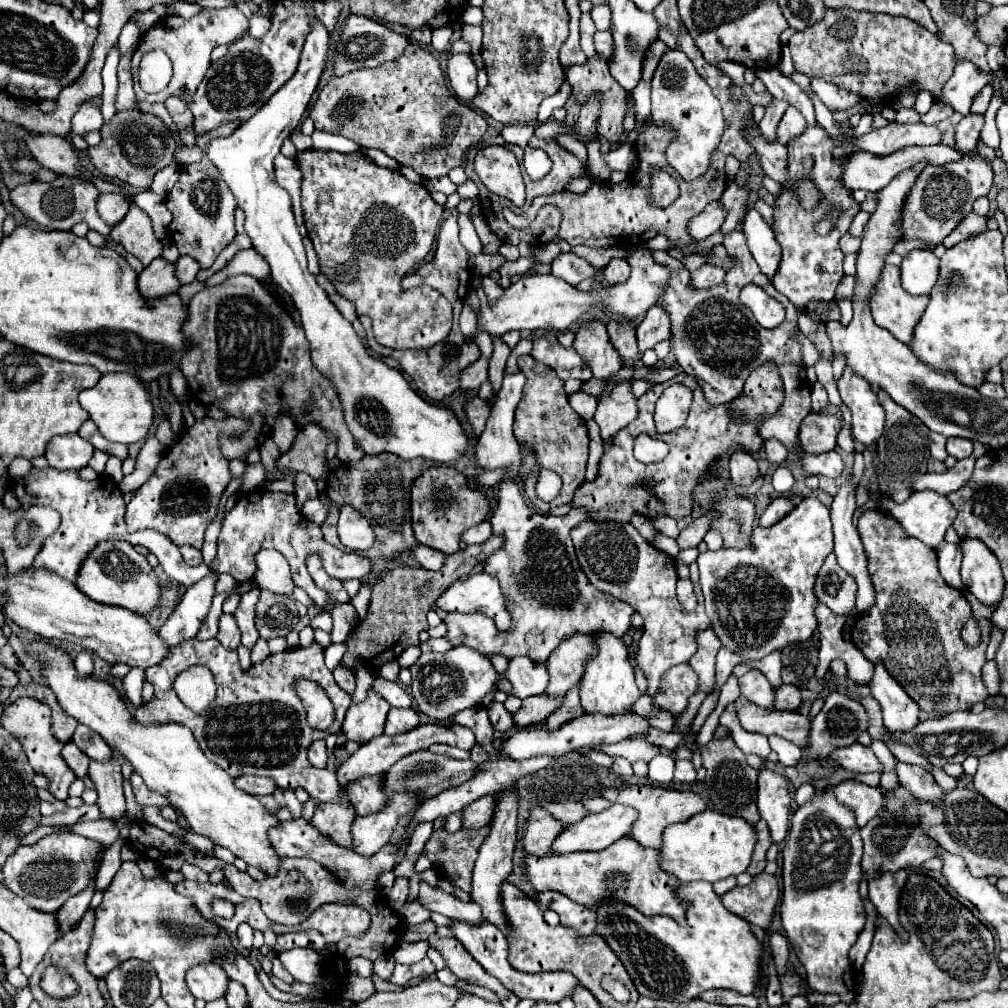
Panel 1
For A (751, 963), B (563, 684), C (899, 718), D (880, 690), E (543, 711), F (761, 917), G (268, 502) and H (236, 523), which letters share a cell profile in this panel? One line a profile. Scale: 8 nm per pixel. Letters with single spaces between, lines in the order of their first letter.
A
B
C D
E
F
G H

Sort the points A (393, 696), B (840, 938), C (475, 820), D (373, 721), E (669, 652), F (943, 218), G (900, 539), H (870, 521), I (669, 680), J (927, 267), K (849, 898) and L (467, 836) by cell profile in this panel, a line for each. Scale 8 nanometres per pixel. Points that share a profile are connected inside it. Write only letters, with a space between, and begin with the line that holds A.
A
B K
C
D
E
F
G H
I
J
L

